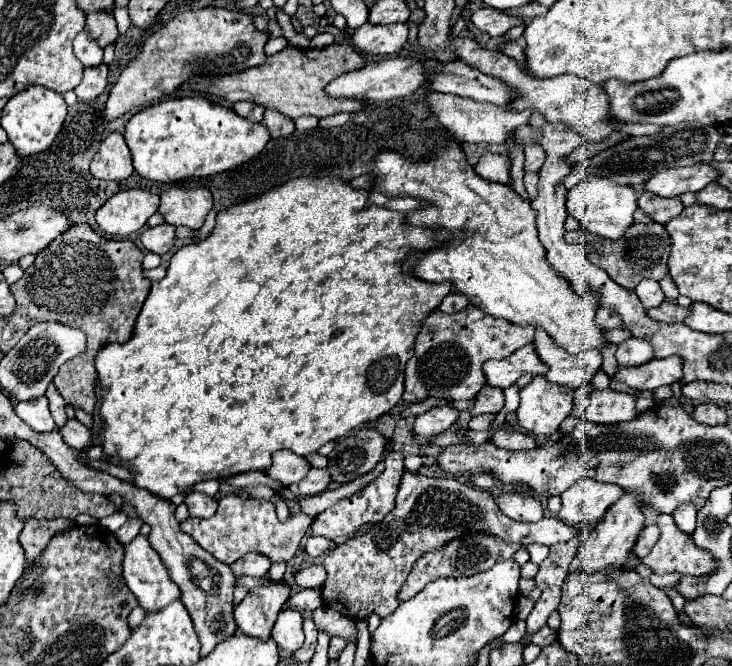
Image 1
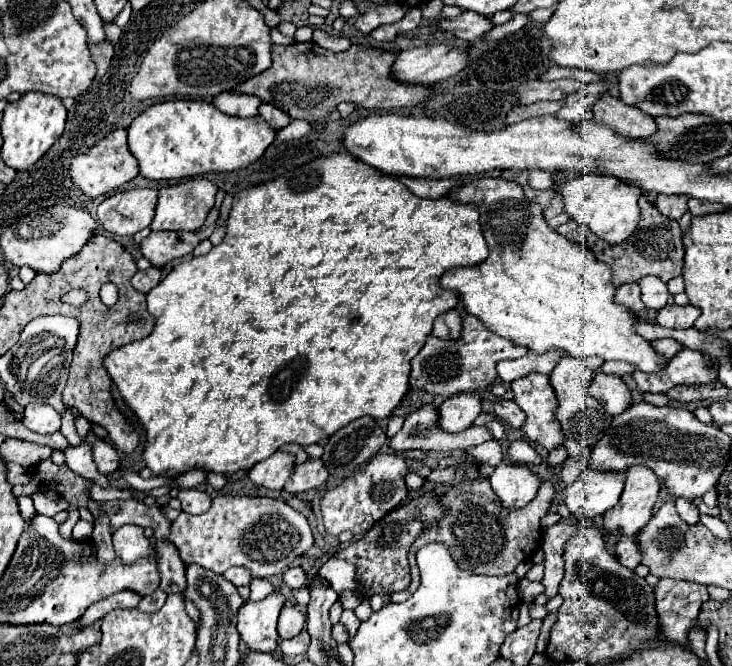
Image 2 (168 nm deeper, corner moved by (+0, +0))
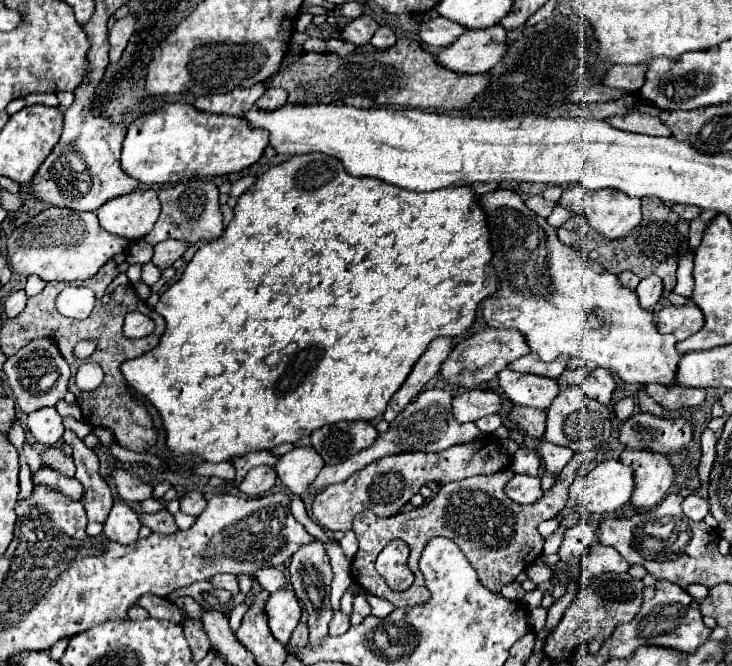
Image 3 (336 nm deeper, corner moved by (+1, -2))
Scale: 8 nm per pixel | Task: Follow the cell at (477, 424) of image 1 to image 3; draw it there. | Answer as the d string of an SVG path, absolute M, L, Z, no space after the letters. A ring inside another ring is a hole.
M500 414L484 416L484 418L478 418L476 426L478 426L482 432L486 432L486 434L492 434L492 432L496 432L496 430L502 426L502 418L500 418Z

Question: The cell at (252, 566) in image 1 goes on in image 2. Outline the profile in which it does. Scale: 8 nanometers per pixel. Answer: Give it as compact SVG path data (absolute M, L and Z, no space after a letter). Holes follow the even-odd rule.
M229 568L223 574L227 580L231 580L235 586L249 586L251 584L251 574L247 572L247 568Z

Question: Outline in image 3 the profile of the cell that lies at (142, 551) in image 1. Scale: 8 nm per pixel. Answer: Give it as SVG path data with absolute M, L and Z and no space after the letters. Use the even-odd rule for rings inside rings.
M116 500L110 510L110 516L104 522L104 534L120 544L132 544L138 540L138 530L140 530L138 514L128 504Z

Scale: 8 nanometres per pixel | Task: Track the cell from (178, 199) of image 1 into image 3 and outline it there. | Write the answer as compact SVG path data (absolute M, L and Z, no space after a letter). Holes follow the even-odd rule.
M188 180L158 190L162 212L154 228L144 236L144 240L150 244L158 244L162 240L174 238L174 240L184 240L188 244L196 244L202 240L220 238L224 232L224 224L222 224L218 194L220 194L218 186L214 182L204 182L204 180Z

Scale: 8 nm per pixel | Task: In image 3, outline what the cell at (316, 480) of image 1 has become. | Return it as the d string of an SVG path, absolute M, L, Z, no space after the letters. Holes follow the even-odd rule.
M298 446L280 458L276 472L292 494L302 494L314 482L322 466L324 462L312 446Z

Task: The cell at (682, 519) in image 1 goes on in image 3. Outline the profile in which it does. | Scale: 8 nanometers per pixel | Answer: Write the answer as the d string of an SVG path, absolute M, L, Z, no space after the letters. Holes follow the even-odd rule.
M688 496L688 498L684 498L684 502L682 502L682 508L684 508L684 514L688 516L688 518L692 518L692 520L704 520L704 516L708 514L708 500L704 500L704 498L700 498L700 496Z

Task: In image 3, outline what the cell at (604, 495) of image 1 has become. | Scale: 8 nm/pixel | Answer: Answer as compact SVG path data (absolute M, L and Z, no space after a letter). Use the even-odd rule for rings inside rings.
M604 460L586 476L578 476L570 488L570 498L576 498L588 512L612 514L630 502L634 492L634 474L620 460Z

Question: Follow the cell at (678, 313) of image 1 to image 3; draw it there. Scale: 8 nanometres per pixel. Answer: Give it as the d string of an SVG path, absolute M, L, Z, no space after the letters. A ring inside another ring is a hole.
M694 302L684 306L666 306L658 312L658 330L662 334L674 334L678 340L686 340L704 326L704 314Z

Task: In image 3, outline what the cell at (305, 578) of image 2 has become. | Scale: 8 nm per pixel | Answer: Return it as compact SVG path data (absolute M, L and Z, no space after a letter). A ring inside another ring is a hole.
M260 568L260 570L254 572L254 576L260 582L260 586L264 590L268 590L268 592L280 590L284 586L284 582L286 582L286 576L278 568Z

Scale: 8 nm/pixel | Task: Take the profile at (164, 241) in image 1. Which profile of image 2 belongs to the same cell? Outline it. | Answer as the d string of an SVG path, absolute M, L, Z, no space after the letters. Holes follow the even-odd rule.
M215 226L203 230L201 234L195 232L151 232L141 242L141 254L153 264L163 266L165 262L171 262L175 258L181 258L199 244L199 240L209 238L213 234Z

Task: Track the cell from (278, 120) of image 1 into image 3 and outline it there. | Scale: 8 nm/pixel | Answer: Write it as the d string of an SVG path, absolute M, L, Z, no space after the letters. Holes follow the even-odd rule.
M268 88L266 94L256 102L256 106L262 110L276 110L276 108L282 108L284 104L286 104L286 92L274 90L274 88Z

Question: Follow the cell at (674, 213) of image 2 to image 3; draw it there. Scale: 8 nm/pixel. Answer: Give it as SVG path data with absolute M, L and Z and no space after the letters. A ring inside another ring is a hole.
M674 204L672 210L674 210L678 216L686 218L686 220L694 220L698 214L702 214L702 210L700 210L698 206L678 206L678 204Z

